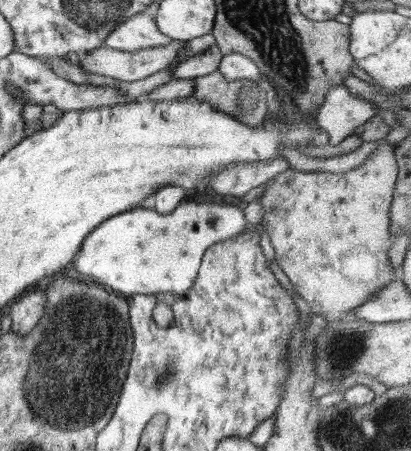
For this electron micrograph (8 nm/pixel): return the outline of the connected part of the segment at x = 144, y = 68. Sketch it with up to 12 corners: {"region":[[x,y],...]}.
{"region":[[187,41],[120,51],[104,44],[80,59],[90,74],[136,81],[172,64]]}

